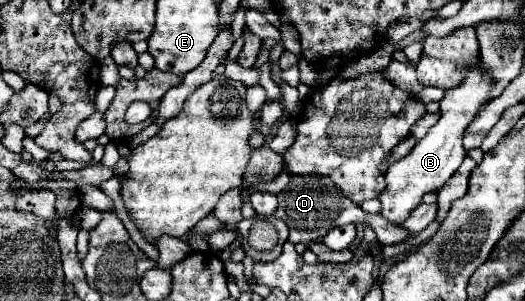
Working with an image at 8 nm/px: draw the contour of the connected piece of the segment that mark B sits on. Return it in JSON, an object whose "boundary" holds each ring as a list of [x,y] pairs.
{"boundary":[[[469,68],[463,72],[465,80],[451,90],[445,90],[445,96],[441,100],[441,118],[439,122],[429,130],[429,134],[415,144],[415,148],[389,166],[385,180],[385,192],[381,192],[381,216],[389,220],[395,226],[401,226],[413,208],[421,204],[423,194],[435,192],[439,186],[443,186],[453,172],[461,166],[461,160],[467,156],[467,150],[463,148],[463,130],[469,126],[469,122],[475,118],[475,114],[481,110],[481,106],[487,104],[487,96],[491,92],[491,78],[481,68]]]}

